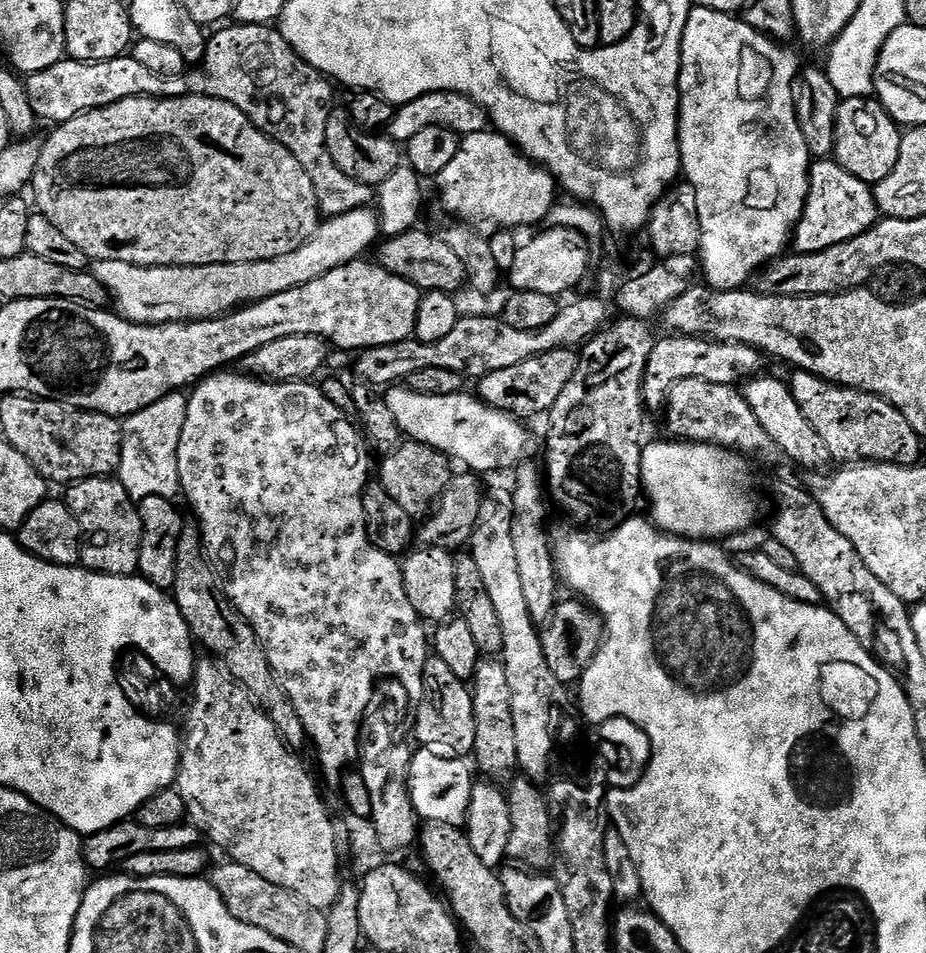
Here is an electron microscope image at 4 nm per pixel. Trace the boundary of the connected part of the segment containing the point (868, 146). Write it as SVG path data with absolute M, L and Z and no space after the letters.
M859 96L841 99L837 110L836 150L834 159L854 178L873 186L882 183L898 166L900 151L904 145L901 125L892 119L879 99Z

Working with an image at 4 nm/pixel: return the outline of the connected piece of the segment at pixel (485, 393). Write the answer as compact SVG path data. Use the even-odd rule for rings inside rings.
M559 348L548 352L544 356L535 356L526 362L518 362L518 366L510 366L506 370L494 370L494 374L479 377L479 399L511 416L525 418L524 416L540 416L551 412L554 402L558 402L558 394L566 390L570 378L574 378L576 361L575 351Z

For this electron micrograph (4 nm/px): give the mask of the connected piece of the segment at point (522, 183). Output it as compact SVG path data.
M495 130L475 132L463 137L458 154L446 170L438 177L440 184L440 200L450 215L456 216L457 221L463 222L479 234L491 237L504 229L519 229L519 224L540 224L547 218L547 212L557 203L558 185L556 179L548 173L547 168L537 166L529 160L507 136L501 136Z

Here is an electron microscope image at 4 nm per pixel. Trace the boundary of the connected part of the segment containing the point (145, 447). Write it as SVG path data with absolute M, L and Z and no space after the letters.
M171 392L166 398L146 406L123 421L122 458L118 479L122 486L139 502L157 496L172 500L181 495L178 478L178 442L182 438L182 426L186 422L188 396Z

